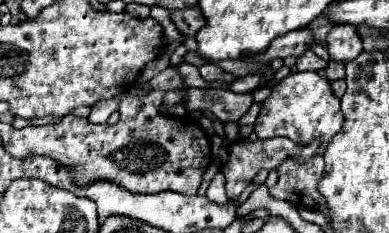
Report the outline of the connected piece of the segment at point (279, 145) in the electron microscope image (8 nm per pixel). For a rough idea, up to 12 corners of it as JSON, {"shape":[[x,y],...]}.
{"shape":[[289,138],[239,140],[223,168],[227,198],[237,198],[263,168],[287,156],[305,160],[319,142]]}

